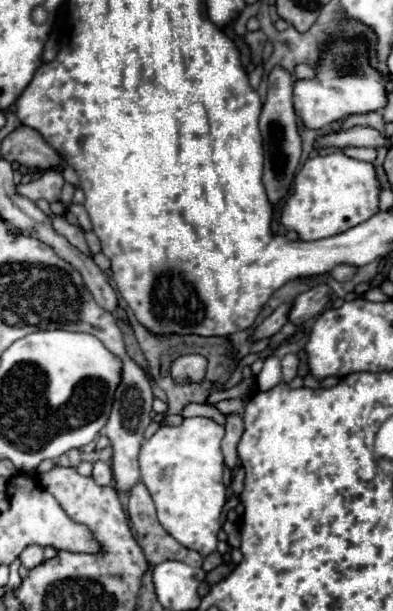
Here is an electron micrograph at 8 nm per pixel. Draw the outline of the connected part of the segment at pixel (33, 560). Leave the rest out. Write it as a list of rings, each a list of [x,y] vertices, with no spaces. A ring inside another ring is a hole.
[[[28,545],[22,553],[20,553],[20,561],[26,569],[32,569],[36,565],[40,565],[44,561],[44,555],[42,555],[42,549],[40,545]]]

